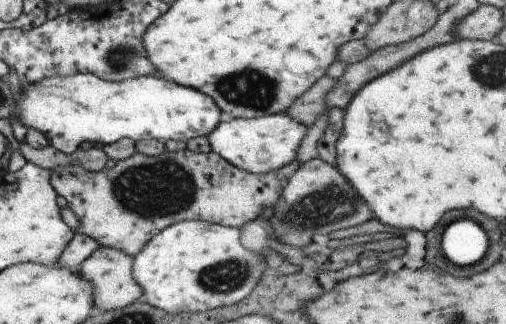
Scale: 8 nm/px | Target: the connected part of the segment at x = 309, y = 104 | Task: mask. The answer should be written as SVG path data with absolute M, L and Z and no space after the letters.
M325 75L303 93L300 98L295 101L285 113L297 119L300 123L307 126L315 122L315 118L319 118L321 114L327 113L326 100L324 94L332 89L337 79Z

